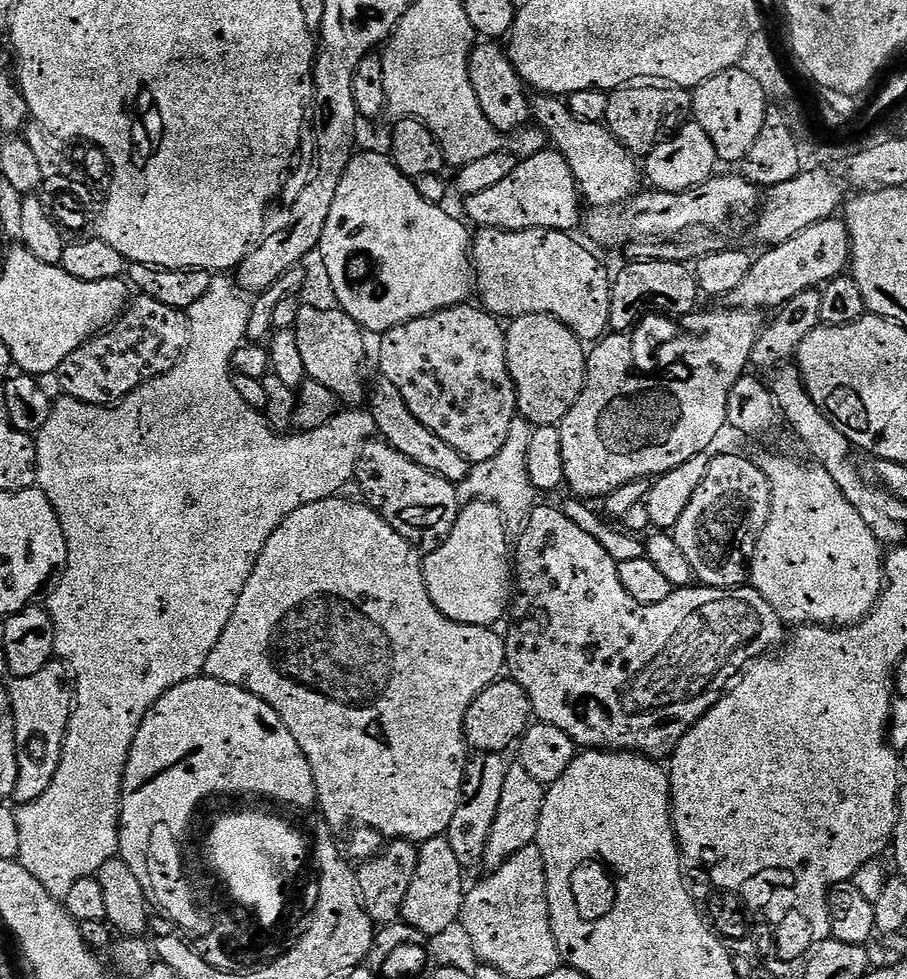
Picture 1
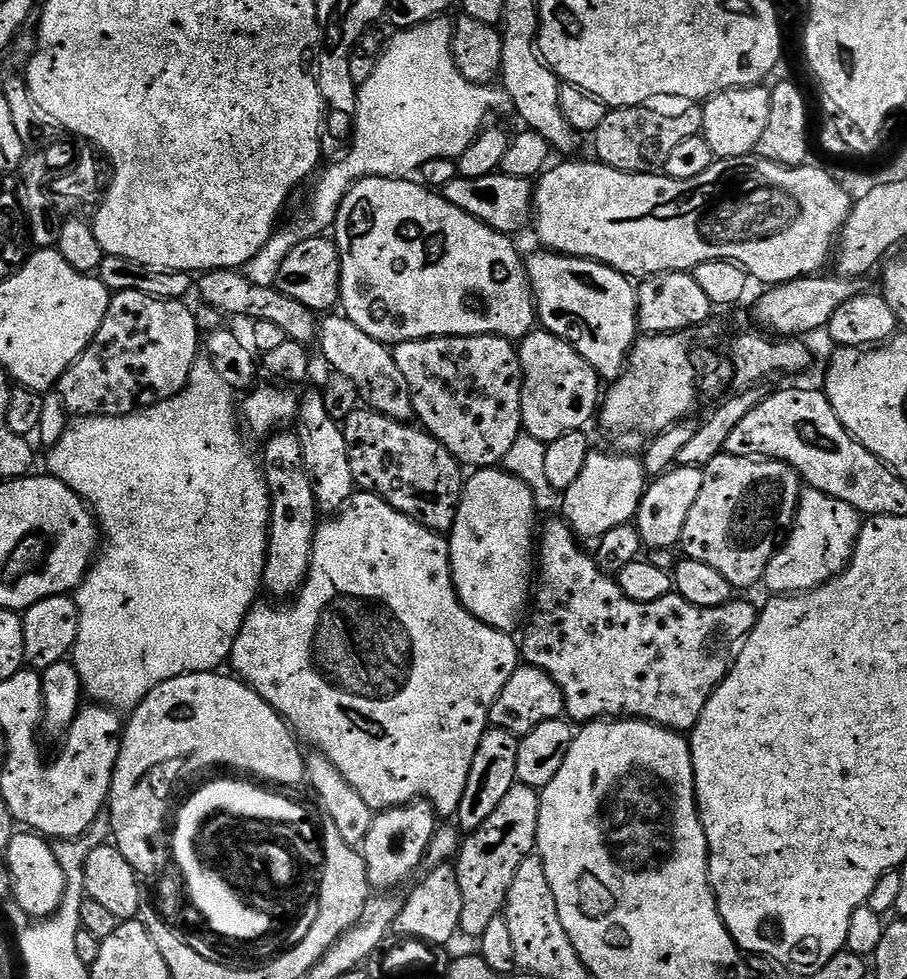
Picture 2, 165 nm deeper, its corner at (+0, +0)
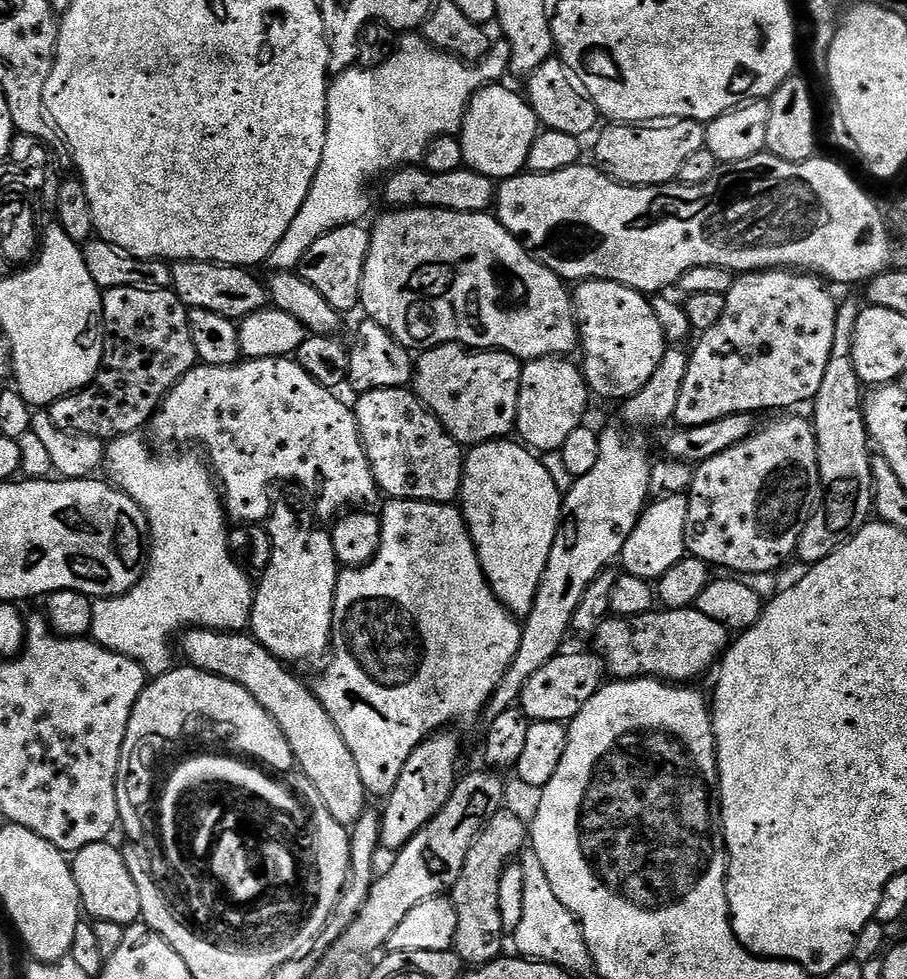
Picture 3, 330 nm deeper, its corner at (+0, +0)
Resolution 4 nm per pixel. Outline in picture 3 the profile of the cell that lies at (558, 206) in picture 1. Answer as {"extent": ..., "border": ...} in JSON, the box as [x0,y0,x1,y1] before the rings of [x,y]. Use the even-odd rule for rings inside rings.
{"extent":[384,166,497,212],"border":[[[420,166],[397,168],[387,177],[384,196],[393,209],[398,208],[445,208],[455,212],[488,212],[496,199],[497,185],[488,176],[467,167],[450,174],[434,174]]]}

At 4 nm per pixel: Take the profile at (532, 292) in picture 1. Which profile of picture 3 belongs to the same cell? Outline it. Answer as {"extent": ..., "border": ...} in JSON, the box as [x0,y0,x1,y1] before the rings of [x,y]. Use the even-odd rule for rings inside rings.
{"extent":[572,280,666,400],"border":[[[581,280],[572,292],[576,310],[578,348],[584,351],[582,371],[593,397],[629,400],[650,382],[658,362],[662,362],[666,341],[662,325],[654,318],[652,301],[645,293],[609,280]]]}

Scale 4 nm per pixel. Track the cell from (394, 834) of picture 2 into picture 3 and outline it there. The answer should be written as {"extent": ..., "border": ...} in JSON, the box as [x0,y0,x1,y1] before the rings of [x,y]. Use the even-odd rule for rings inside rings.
{"extent":[380,730,460,854],"border":[[[452,730],[433,732],[416,747],[406,758],[406,766],[402,766],[402,774],[398,774],[398,782],[394,782],[394,790],[383,801],[384,808],[380,812],[380,847],[392,854],[400,851],[446,806],[450,794],[458,783],[456,776],[456,758],[460,752],[460,740]]]}

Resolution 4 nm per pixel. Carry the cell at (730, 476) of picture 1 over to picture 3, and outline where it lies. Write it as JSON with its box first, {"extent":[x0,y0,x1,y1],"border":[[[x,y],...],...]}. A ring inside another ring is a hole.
{"extent":[686,414,820,574],"border":[[[784,414],[781,420],[776,420],[773,424],[768,424],[764,429],[753,431],[752,435],[747,436],[742,442],[738,442],[734,446],[730,446],[730,450],[722,450],[722,454],[718,454],[714,458],[704,461],[692,473],[692,486],[688,489],[686,495],[688,497],[688,513],[686,514],[686,552],[687,555],[694,558],[702,558],[702,562],[706,562],[713,569],[729,568],[729,573],[744,574],[740,572],[772,572],[775,568],[780,568],[784,564],[784,560],[792,560],[796,547],[798,546],[798,538],[802,534],[802,530],[806,526],[806,522],[810,518],[813,507],[818,499],[820,491],[820,475],[818,474],[818,450],[816,449],[816,430],[811,419],[800,416],[792,416],[796,414]]]}

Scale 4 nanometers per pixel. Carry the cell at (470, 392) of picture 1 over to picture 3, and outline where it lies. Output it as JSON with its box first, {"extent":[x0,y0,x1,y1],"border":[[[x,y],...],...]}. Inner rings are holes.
{"extent":[414,344,521,445],"border":[[[439,344],[436,348],[419,353],[414,364],[414,391],[424,407],[436,415],[438,422],[442,422],[444,429],[460,445],[485,444],[488,440],[505,439],[515,429],[521,367],[521,361],[509,352],[473,350],[459,344]]]}

